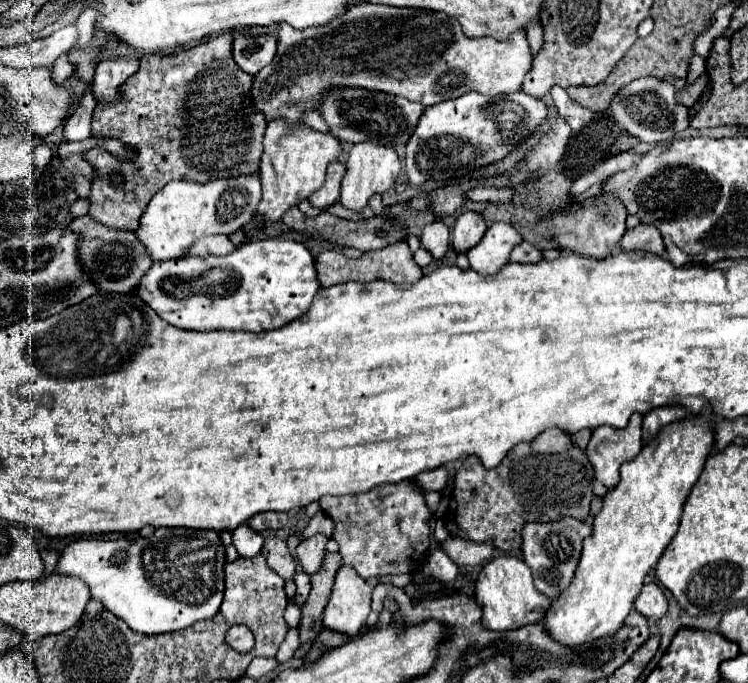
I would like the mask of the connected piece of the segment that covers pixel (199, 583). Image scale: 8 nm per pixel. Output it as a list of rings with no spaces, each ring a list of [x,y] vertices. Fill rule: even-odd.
[[[162,527],[156,529],[150,537],[138,539],[78,539],[64,549],[56,573],[76,575],[86,581],[92,599],[100,601],[108,611],[124,619],[132,631],[160,635],[168,631],[186,629],[192,623],[212,619],[218,613],[224,595],[224,565],[226,547],[222,545],[218,531]]]

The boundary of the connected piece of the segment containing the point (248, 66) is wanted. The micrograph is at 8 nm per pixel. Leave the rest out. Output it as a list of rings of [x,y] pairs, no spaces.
[[[242,33],[234,39],[234,61],[240,69],[254,75],[266,67],[276,53],[276,37],[270,33],[250,35]]]

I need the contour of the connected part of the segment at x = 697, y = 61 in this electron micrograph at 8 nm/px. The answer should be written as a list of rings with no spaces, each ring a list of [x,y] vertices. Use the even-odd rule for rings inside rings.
[[[692,55],[690,57],[690,67],[688,67],[688,75],[686,75],[686,81],[688,83],[694,83],[702,73],[706,71],[706,59],[702,55]]]

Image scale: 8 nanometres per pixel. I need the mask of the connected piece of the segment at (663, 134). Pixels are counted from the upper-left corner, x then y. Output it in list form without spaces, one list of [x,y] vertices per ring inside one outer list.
[[[654,77],[632,81],[626,89],[620,89],[610,103],[610,115],[622,129],[646,143],[668,143],[690,125],[688,109],[676,101],[676,85]]]

